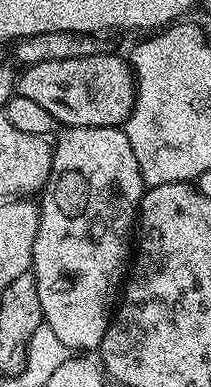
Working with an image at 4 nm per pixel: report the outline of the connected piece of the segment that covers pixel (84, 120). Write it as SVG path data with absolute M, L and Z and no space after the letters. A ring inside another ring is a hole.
M102 53L65 61L44 61L24 66L17 79L22 98L37 101L64 127L109 126L122 128L135 104L135 73L126 58Z

